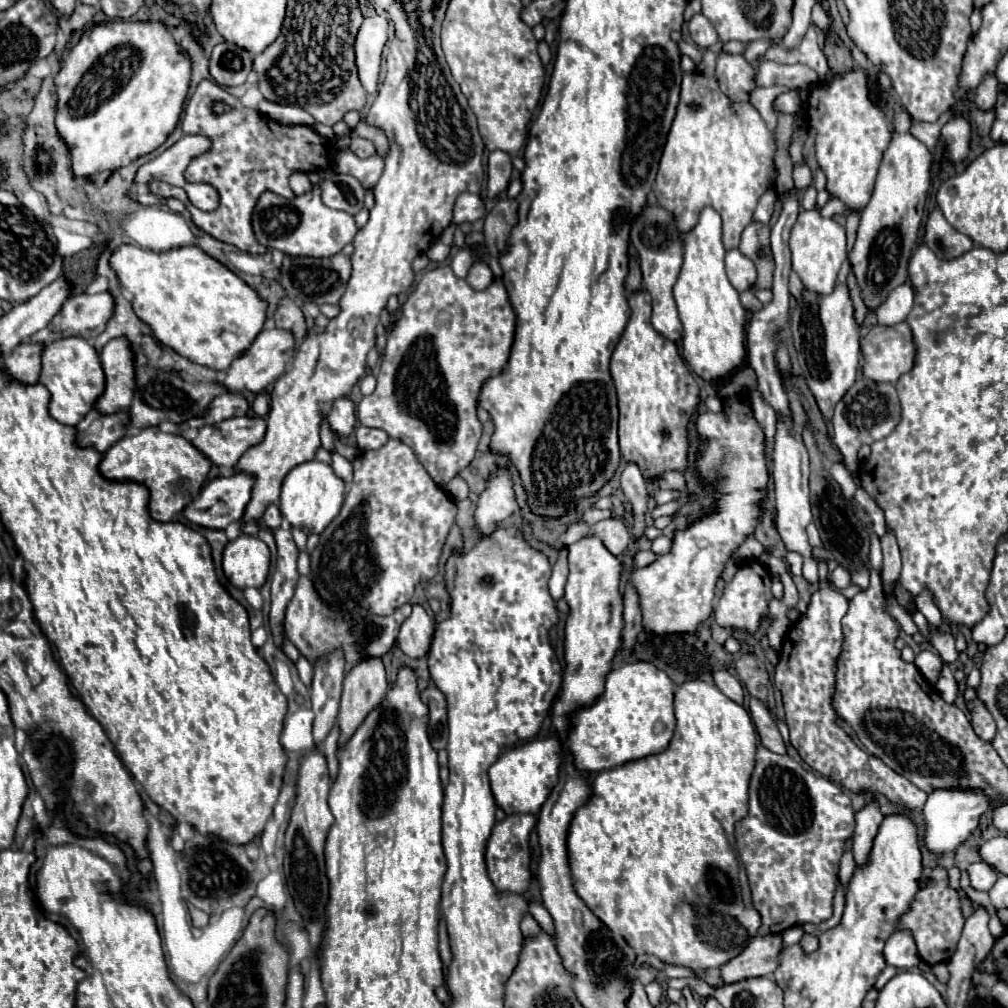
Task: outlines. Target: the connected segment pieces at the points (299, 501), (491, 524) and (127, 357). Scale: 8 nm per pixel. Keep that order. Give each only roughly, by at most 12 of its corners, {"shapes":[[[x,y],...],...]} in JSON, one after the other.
{"shapes":[[[331,465],[289,471],[279,511],[301,531],[321,533],[343,505]],[[497,471],[481,493],[475,529],[491,535],[517,511],[509,471]],[[125,337],[101,349],[105,393],[101,413],[127,409],[133,401],[133,349]]]}

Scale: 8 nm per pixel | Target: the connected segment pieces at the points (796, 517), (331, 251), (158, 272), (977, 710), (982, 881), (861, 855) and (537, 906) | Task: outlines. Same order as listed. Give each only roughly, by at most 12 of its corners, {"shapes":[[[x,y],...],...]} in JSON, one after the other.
{"shapes":[[[777,423],[771,475],[777,531],[817,583],[809,545],[809,455],[793,423]],[[265,191],[257,241],[291,257],[333,257],[353,241],[349,213],[309,193]],[[121,245],[137,317],[193,363],[227,371],[267,301],[195,245]],[[977,697],[965,705],[983,741],[995,737],[995,719]],[[983,861],[969,865],[971,885],[989,891],[997,871]],[[877,801],[855,813],[853,855],[867,861],[883,813]],[[529,901],[529,913],[541,929],[553,935],[551,915],[539,901]]]}

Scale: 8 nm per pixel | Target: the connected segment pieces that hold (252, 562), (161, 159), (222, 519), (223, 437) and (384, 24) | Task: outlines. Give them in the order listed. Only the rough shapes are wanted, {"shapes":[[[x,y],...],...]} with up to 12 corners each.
{"shapes":[[[241,533],[223,551],[223,571],[239,589],[261,587],[269,547]],[[181,137],[159,157],[141,165],[135,183],[183,187],[183,171],[211,141]],[[249,473],[213,479],[185,517],[225,529],[251,499]],[[265,419],[205,425],[193,445],[233,469],[265,437]],[[383,15],[365,19],[355,55],[367,93],[377,93],[381,53],[389,35]]]}

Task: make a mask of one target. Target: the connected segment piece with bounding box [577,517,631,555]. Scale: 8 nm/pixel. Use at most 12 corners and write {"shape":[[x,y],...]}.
{"shape":[[619,517],[595,525],[579,523],[581,537],[597,537],[621,555],[629,545],[629,531]]}

